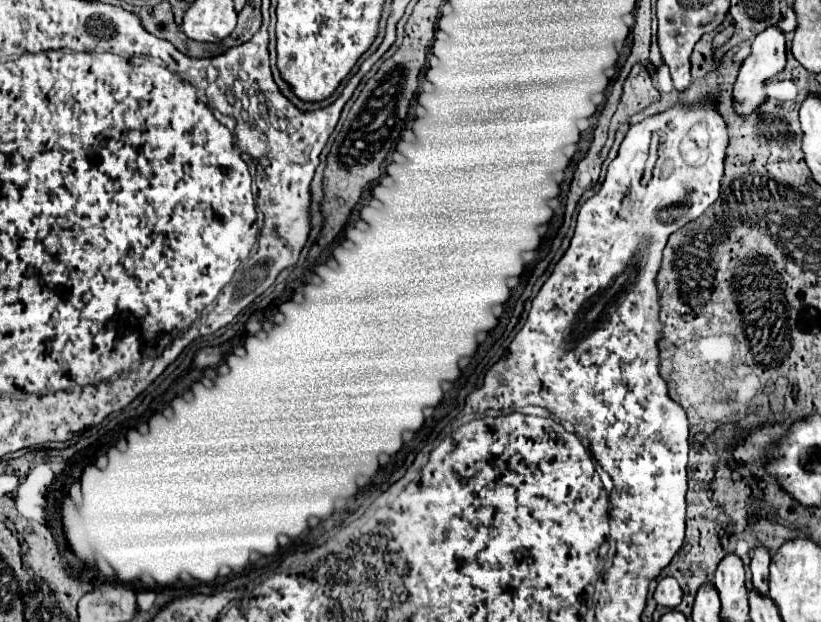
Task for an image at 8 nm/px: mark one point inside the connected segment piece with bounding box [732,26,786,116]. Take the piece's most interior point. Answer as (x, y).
(768, 58)

